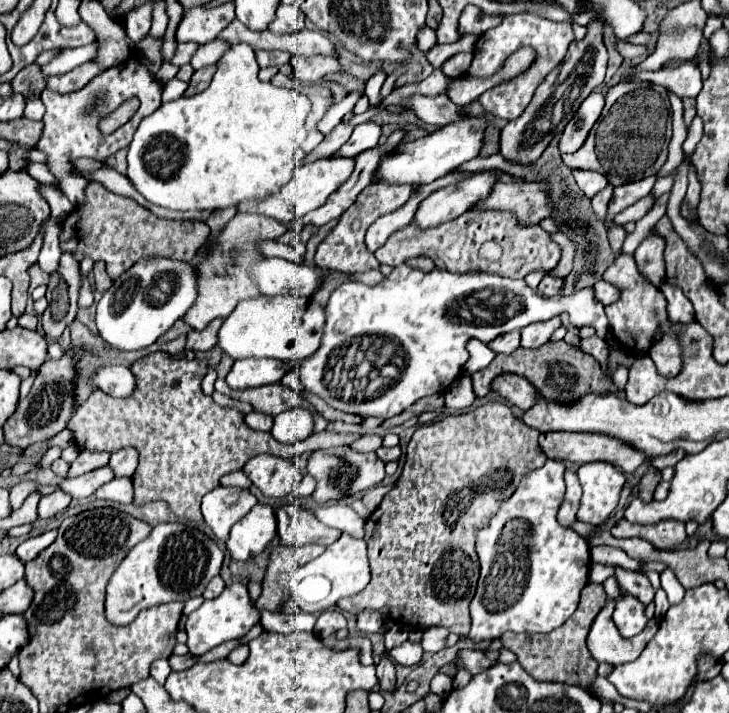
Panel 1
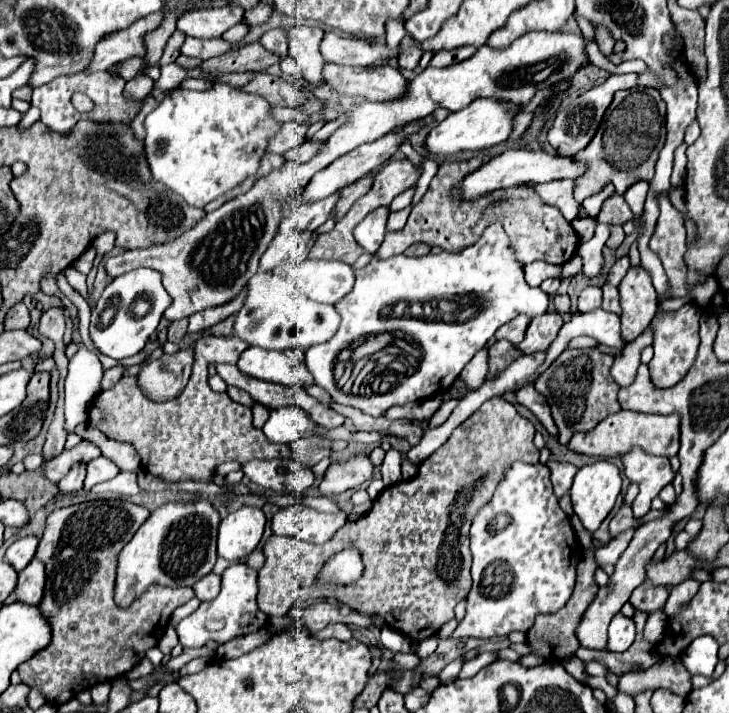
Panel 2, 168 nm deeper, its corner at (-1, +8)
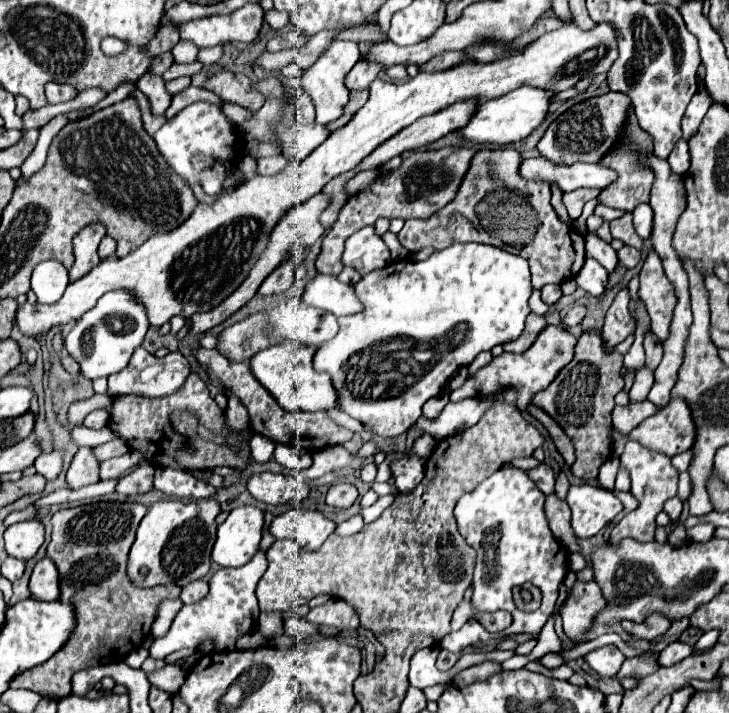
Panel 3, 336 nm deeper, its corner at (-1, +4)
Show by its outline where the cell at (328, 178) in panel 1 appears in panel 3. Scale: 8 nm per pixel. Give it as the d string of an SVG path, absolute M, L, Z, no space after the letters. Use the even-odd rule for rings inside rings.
M463 100L459 104L451 104L449 108L443 108L443 112L435 112L435 116L425 116L423 120L417 120L415 124L403 128L399 136L393 136L391 140L375 148L375 152L371 152L371 156L367 156L355 170L361 172L361 170L379 168L405 150L421 148L425 144L439 140L449 132L463 128L463 124L471 120L471 112L475 112L475 108L479 108L475 100Z

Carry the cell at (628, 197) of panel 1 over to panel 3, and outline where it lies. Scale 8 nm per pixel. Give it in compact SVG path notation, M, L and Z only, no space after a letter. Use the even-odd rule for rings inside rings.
M639 204L639 206L633 210L633 224L635 224L637 234L639 234L643 240L649 240L649 238L651 238L653 212L651 212L651 206L649 206L649 204Z

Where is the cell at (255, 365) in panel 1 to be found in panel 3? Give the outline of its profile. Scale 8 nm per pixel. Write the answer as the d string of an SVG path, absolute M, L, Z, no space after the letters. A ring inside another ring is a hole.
M283 342L261 350L257 356L251 358L251 370L255 378L267 388L267 392L277 400L281 408L287 412L315 412L315 410L337 410L337 392L331 384L331 376L325 372L315 372L313 356L317 346L299 346L291 342Z

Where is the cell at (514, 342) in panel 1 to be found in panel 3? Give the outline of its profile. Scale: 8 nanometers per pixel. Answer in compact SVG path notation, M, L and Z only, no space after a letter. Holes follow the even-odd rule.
M529 314L527 320L525 320L525 330L523 330L523 334L521 334L517 340L505 344L503 350L505 350L505 352L515 352L515 354L525 352L527 348L531 348L531 344L535 342L535 338L539 336L539 332L541 332L545 326L547 326L547 322L545 322L543 316Z

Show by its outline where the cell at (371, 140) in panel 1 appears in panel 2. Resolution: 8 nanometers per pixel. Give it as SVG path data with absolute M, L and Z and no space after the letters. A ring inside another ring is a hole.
M305 140L301 146L285 152L285 158L295 162L307 162L311 160L311 156L315 156L315 152L319 152L319 144L323 144L323 140Z

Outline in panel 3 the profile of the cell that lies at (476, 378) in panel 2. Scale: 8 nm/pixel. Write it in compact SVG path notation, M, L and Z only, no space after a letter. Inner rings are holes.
M481 352L473 362L471 362L471 366L469 366L469 376L473 376L479 368L483 368L483 366L487 366L489 362L493 360L493 356L491 356L491 352Z

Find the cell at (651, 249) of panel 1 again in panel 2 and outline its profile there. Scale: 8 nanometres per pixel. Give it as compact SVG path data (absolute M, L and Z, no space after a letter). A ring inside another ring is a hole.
M631 266L619 284L619 294L621 294L621 306L623 306L621 332L623 332L623 338L627 342L631 342L649 326L649 322L657 310L657 294L655 294L655 288L651 284L651 274L641 266Z

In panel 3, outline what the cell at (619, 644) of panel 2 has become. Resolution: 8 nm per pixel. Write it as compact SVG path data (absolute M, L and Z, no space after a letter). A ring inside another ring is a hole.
M615 646L597 648L589 654L585 654L583 658L593 668L593 672L597 672L599 678L615 678L621 664L625 662L625 656Z

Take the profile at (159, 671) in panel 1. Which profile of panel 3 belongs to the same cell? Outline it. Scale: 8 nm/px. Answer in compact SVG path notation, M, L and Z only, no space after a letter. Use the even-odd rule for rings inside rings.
M259 550L247 564L243 564L239 568L217 570L207 582L209 594L201 602L183 606L181 612L175 616L169 632L165 636L153 640L149 654L153 658L165 658L171 652L197 648L205 638L213 638L215 651L223 650L223 648L233 650L237 636L249 634L257 624L259 606L257 606L257 598L255 598L255 586L261 580L265 570L267 570L267 560L265 560L263 550Z

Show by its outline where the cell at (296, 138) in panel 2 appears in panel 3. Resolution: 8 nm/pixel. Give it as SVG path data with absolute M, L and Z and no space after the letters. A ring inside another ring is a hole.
M335 40L331 48L327 48L321 54L321 58L303 72L303 88L315 102L316 122L319 124L326 125L343 114L343 108L349 102L349 90L345 86L345 76L357 64L357 60L359 60L359 50L355 42Z

